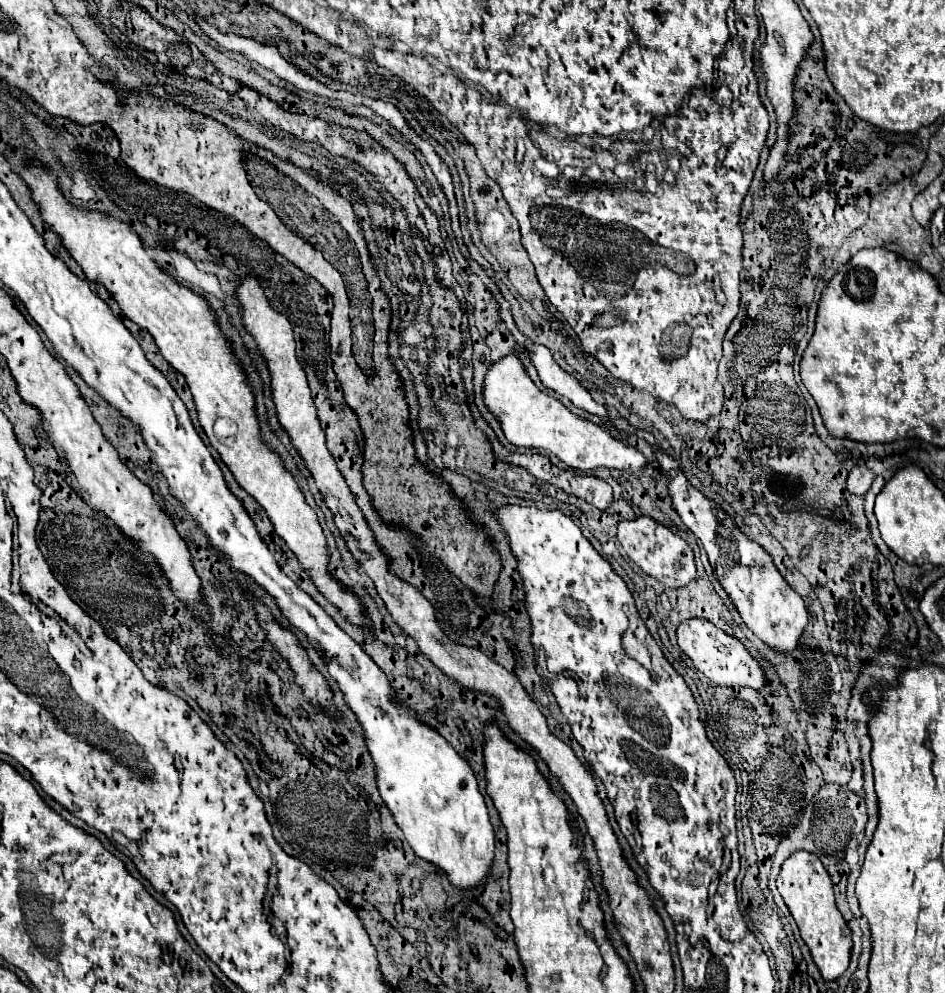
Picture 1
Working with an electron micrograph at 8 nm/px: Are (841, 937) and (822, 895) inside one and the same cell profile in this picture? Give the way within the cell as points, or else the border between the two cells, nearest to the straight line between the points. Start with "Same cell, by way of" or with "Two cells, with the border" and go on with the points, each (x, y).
Same cell, by way of (833, 918)

